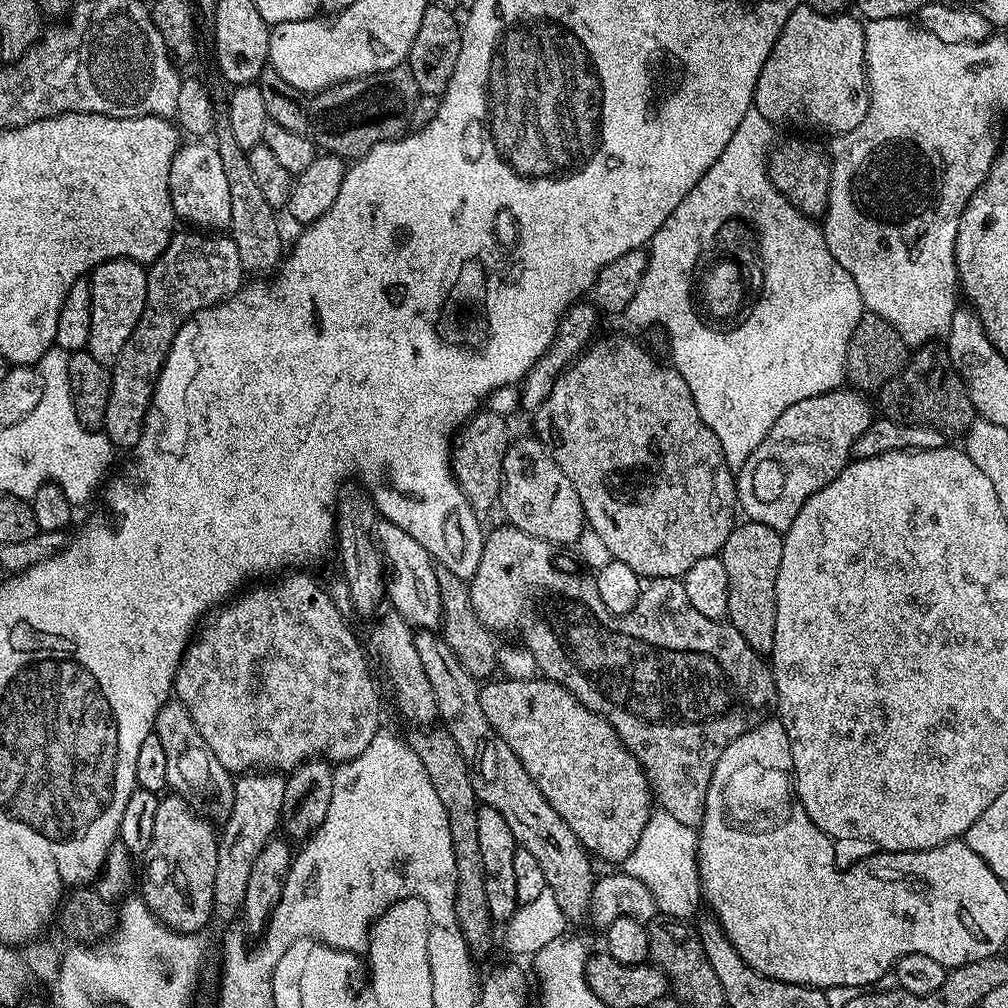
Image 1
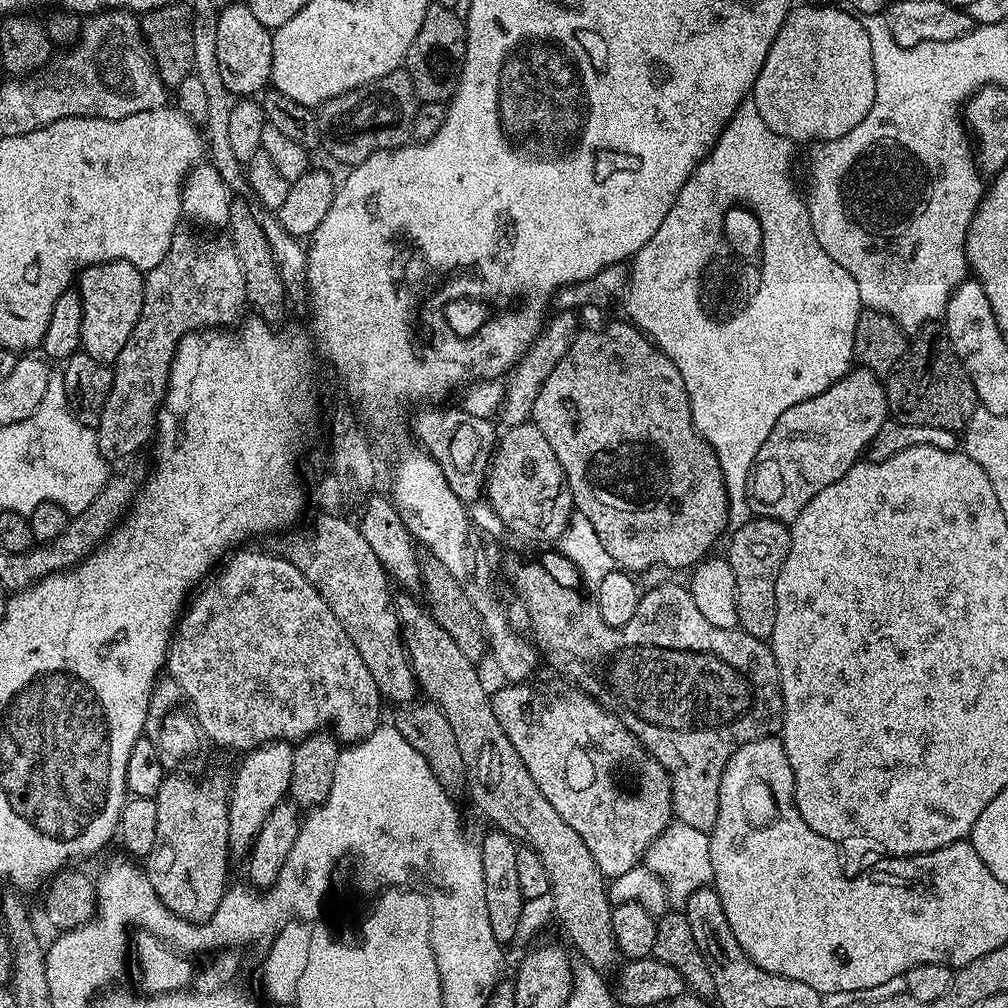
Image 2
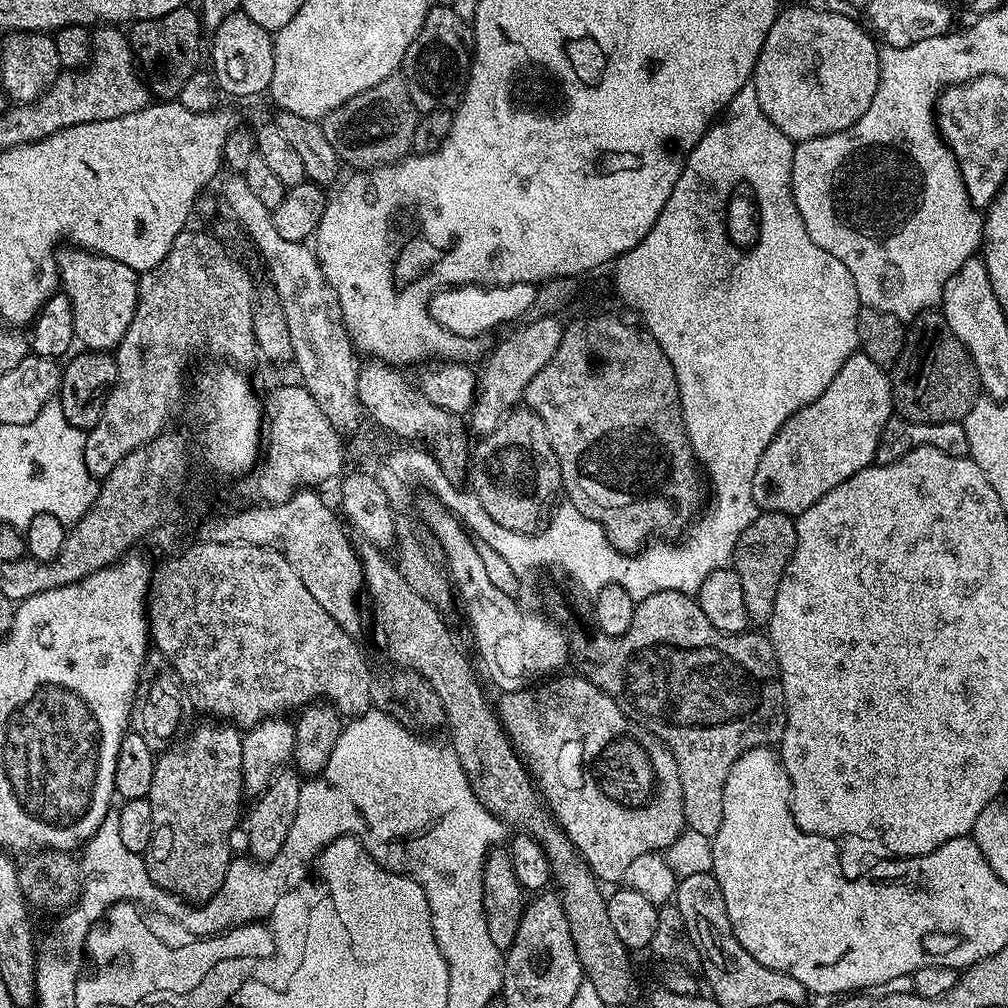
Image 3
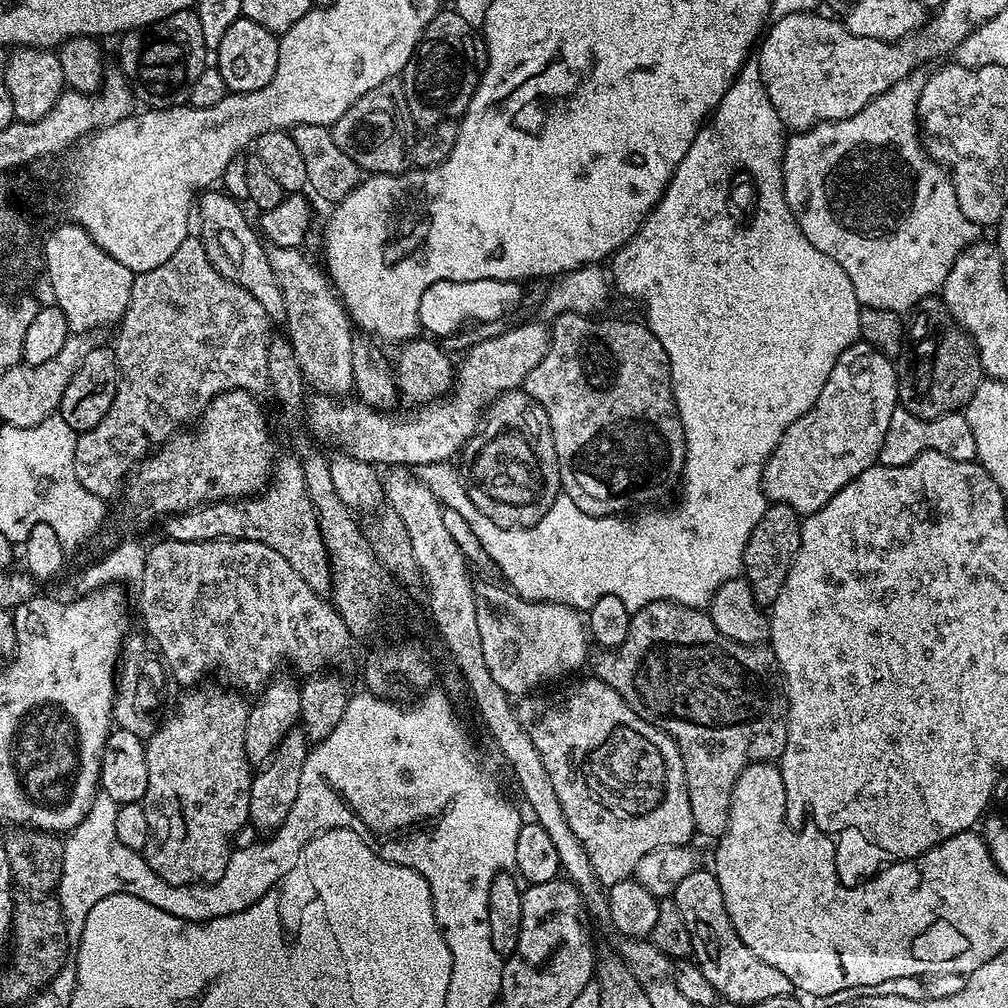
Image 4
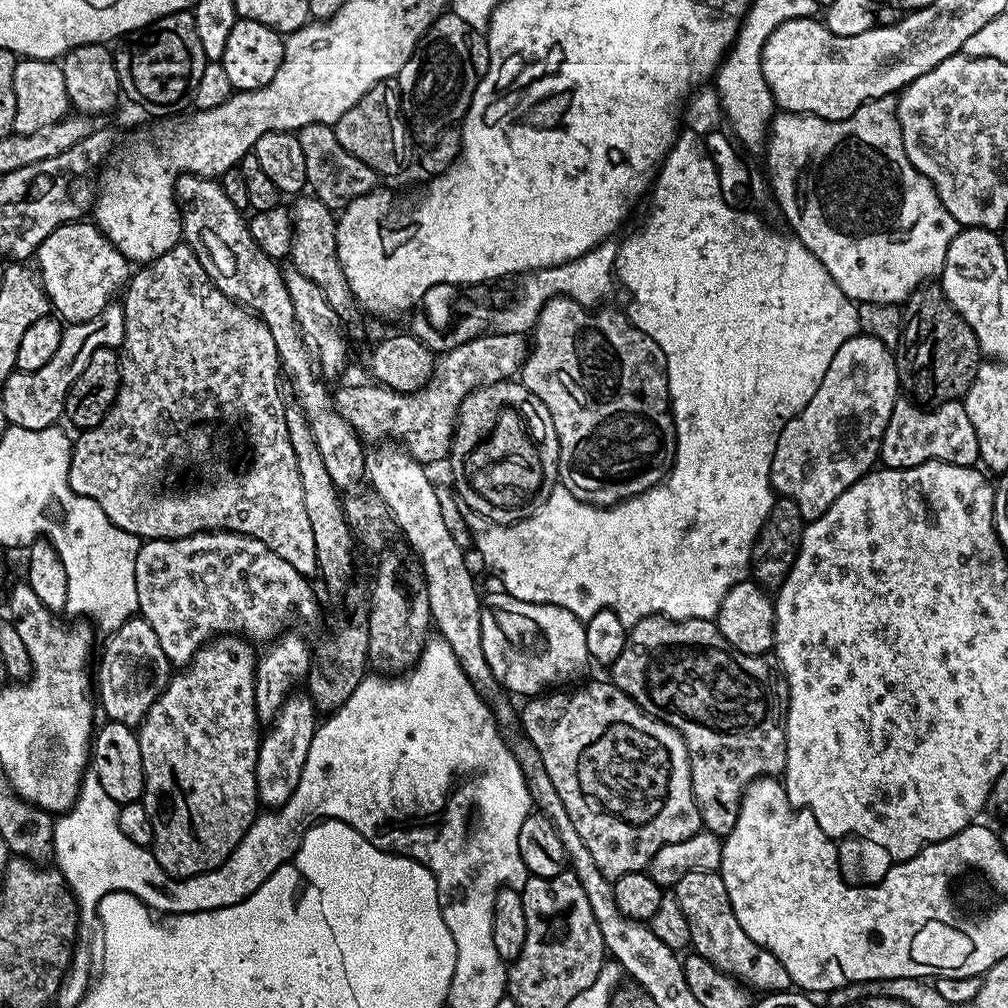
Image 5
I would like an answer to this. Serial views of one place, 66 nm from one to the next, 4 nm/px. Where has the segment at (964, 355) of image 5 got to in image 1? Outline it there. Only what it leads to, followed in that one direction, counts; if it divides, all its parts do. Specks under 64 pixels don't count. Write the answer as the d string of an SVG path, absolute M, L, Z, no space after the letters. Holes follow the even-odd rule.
M929 342L915 349L909 355L904 369L893 380L886 382L878 393L878 408L887 419L910 426L926 426L938 430L945 438L963 437L977 419L975 407L971 404L970 394L964 379L956 372L950 362L947 347Z

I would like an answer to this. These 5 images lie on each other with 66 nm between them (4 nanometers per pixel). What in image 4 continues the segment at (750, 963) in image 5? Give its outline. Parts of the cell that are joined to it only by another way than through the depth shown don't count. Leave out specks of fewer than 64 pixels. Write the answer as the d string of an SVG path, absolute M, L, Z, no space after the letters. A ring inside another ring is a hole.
M698 870L694 874L686 874L682 882L678 882L674 899L678 910L682 910L682 918L686 918L686 926L690 930L692 939L692 956L696 965L706 974L706 980L714 986L719 997L729 1000L732 1004L748 1004L755 1006L758 1002L766 1002L766 998L782 998L783 996L793 995L794 989L790 978L782 974L774 966L762 962L742 938L738 938L738 930L734 930L734 922L730 922L730 914L726 914L726 902L722 898L722 886L718 886L718 878L715 871Z

